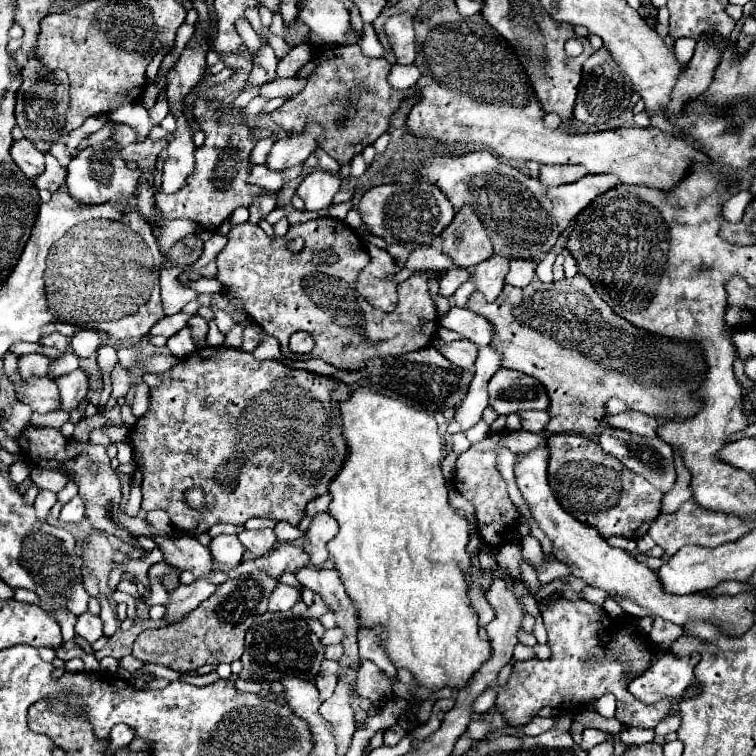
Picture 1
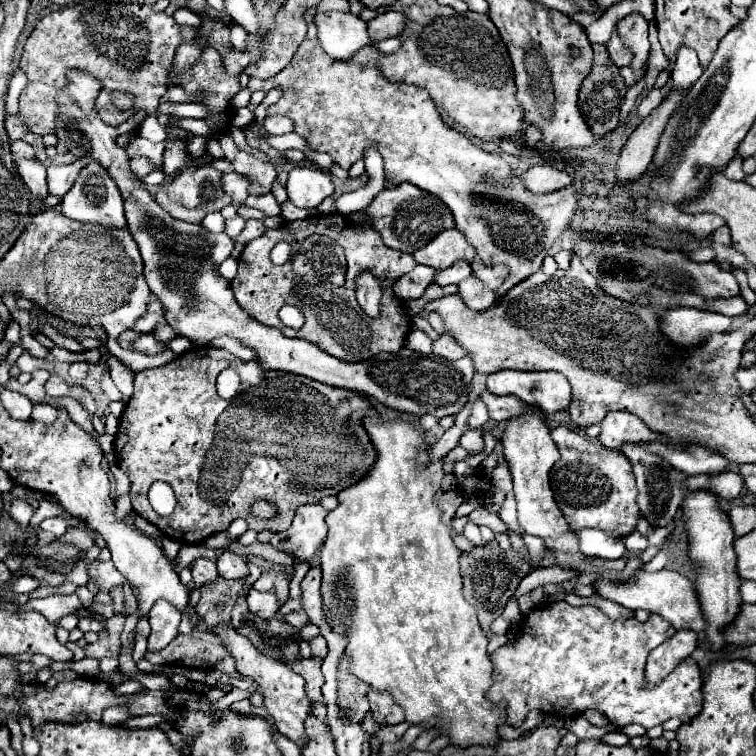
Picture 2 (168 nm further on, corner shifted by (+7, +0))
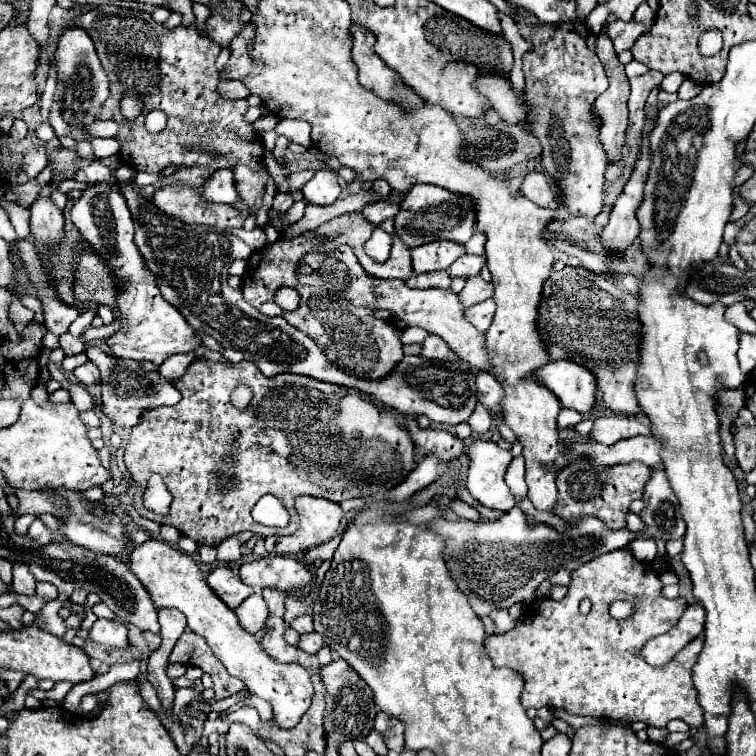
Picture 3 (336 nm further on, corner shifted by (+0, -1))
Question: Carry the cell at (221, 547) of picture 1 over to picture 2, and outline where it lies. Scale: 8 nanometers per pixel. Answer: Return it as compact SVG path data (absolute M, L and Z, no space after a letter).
M222 549L220 557L216 559L218 565L218 573L224 579L240 579L240 577L248 577L248 565L244 561L244 557L236 555L230 549Z

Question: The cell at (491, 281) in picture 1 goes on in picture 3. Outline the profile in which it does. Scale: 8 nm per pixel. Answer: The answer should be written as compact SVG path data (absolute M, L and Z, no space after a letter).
M493 298L489 300L483 300L481 304L475 304L471 308L465 310L465 318L475 326L479 328L481 334L485 334L493 322L493 314L495 314L495 302Z

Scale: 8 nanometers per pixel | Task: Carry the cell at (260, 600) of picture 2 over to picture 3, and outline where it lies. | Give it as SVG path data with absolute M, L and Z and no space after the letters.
M253 594L247 600L243 600L243 604L239 608L235 608L235 616L237 616L243 630L255 634L265 626L267 604L261 598L261 594Z

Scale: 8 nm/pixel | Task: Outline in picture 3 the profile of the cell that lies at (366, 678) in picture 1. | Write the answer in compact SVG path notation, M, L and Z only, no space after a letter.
M337 658L327 666L319 668L319 674L327 690L325 696L327 706L323 712L323 728L325 728L325 742L327 742L325 752L337 752L343 742L361 740L371 732L377 708L373 702L371 688L357 676L357 672L343 658Z

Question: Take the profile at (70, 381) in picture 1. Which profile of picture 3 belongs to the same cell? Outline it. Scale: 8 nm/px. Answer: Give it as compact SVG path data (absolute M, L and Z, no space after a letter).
M85 362L85 364L79 366L73 374L75 374L77 380L79 380L81 384L85 384L85 386L99 382L99 368L97 368L93 362Z

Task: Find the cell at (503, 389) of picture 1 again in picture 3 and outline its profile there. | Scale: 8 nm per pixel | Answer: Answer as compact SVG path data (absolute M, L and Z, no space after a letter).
M555 360L535 372L535 376L555 392L565 408L591 414L595 406L597 380L589 368L571 360Z

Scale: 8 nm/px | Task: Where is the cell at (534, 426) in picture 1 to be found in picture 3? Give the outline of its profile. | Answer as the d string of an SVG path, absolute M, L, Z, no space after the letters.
M477 372L475 384L477 384L477 398L479 398L479 402L483 406L491 408L491 410L499 410L505 392L503 392L501 384L495 380L495 376L491 372Z

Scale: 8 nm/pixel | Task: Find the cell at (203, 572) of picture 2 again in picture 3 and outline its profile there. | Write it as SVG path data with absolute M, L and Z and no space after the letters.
M219 566L211 574L207 574L207 584L231 610L235 610L247 596L255 594L255 590L251 586L243 584L241 578L225 566Z

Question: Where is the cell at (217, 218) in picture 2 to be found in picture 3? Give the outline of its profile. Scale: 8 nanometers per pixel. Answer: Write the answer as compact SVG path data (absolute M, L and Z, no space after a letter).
M255 226L251 232L247 232L247 230L243 230L243 228L235 228L233 234L239 236L241 240L245 240L253 250L259 250L259 248L265 246L265 232L263 232L263 228L257 228L257 226Z

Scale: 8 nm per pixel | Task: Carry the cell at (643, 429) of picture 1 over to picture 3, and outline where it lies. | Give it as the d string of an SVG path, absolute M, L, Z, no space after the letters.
M613 414L613 416L603 416L603 418L595 418L593 422L593 430L589 434L589 438L593 442L611 446L619 440L625 438L633 438L637 434L645 434L651 436L649 430L649 422L647 418L631 418L631 416L621 416L621 414Z

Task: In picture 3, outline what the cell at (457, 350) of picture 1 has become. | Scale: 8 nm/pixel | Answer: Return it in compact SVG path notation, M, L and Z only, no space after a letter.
M427 336L421 346L421 358L425 360L441 360L441 362L455 362L457 356L439 340L439 336Z

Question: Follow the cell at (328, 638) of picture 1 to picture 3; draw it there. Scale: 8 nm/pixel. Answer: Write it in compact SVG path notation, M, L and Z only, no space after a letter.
M297 616L291 624L289 624L293 630L297 630L299 634L303 634L303 632L313 632L313 620L311 620L311 616Z

